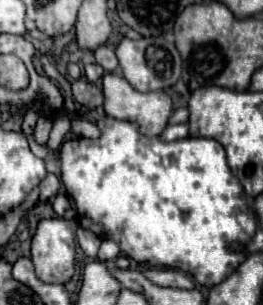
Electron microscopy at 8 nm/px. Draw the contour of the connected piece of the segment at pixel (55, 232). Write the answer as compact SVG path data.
M42 219L32 237L32 263L44 283L66 285L74 275L76 255L76 221Z

